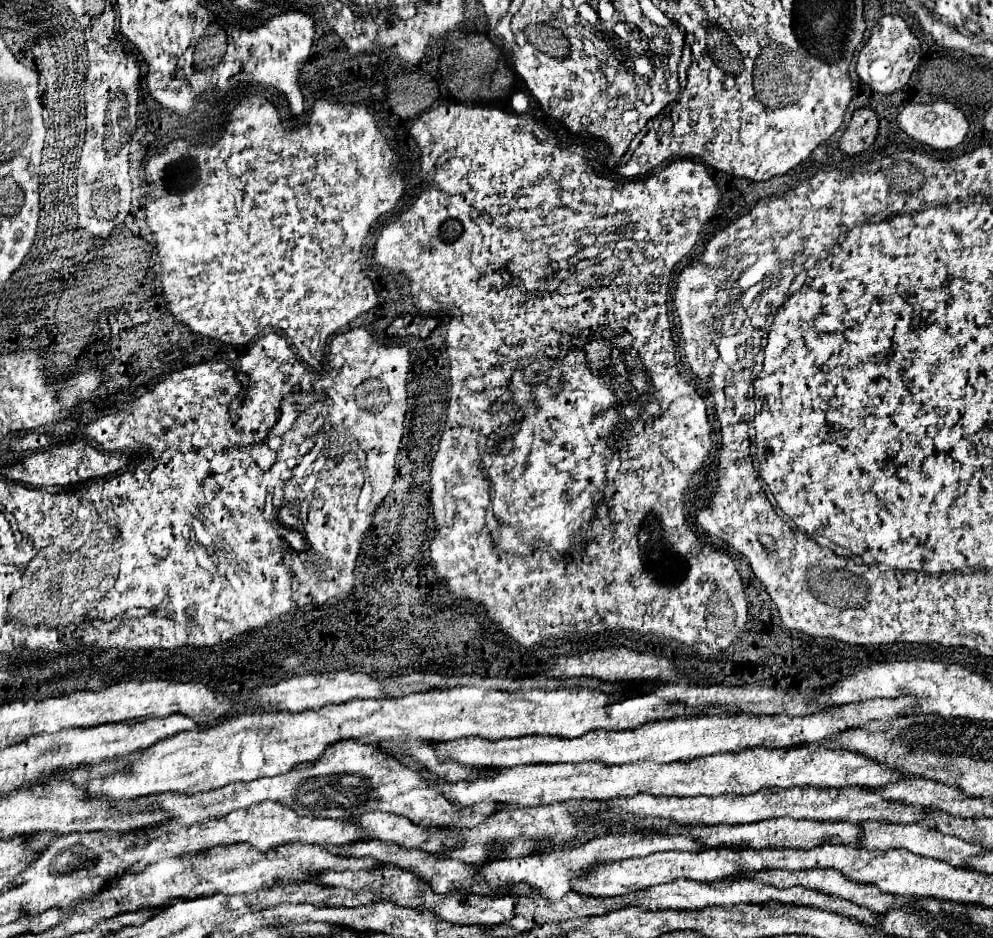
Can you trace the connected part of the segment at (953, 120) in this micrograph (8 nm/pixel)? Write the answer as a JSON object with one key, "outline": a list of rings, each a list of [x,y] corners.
{"outline":[[[945,100],[933,104],[907,104],[897,114],[897,126],[915,142],[937,150],[955,148],[969,130],[965,114]]]}

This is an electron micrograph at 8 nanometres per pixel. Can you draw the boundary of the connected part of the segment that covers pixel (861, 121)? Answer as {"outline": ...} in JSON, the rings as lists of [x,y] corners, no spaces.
{"outline":[[[869,108],[855,110],[847,130],[839,140],[839,150],[849,156],[865,152],[875,142],[877,130],[879,130],[879,120],[873,110]]]}

